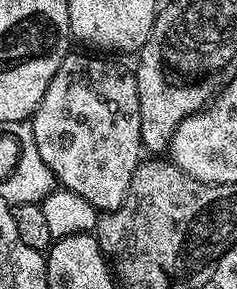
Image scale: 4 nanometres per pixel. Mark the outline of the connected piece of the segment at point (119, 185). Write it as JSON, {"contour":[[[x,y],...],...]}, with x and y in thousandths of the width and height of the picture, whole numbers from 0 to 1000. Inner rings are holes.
{"contour":[[[291,180],[245,246],[228,246],[228,273],[211,273],[211,301],[194,301],[194,329],[177,329],[177,356],[135,394],[127,422],[160,529],[224,599],[249,651],[363,689],[409,730],[451,730],[494,723],[523,696],[565,592],[591,574],[599,412],[570,249],[553,235],[519,239],[489,211],[451,211],[439,201],[451,194],[388,194],[405,197]]]}

